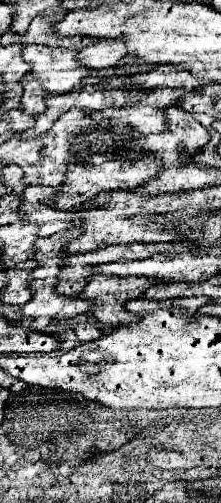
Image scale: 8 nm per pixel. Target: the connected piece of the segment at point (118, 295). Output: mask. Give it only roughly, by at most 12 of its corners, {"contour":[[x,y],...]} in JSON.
{"contour":[[95,275],[77,299],[105,325],[137,321],[125,301],[159,279]]}

